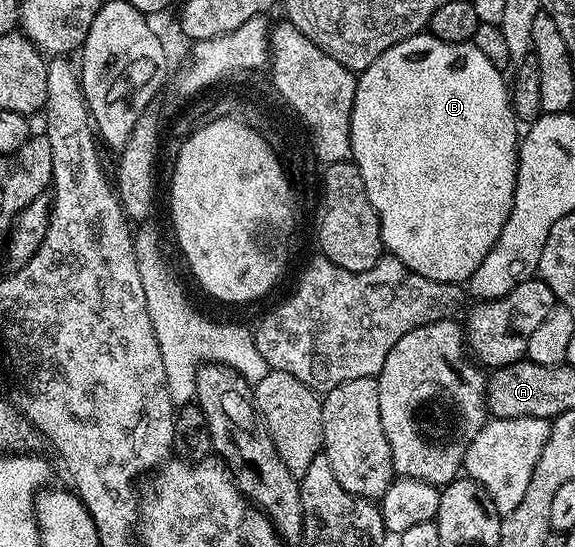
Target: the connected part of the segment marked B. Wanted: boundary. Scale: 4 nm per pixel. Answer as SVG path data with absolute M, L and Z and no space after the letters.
M428 31L416 33L414 37L395 43L371 67L360 70L357 77L357 94L351 115L351 143L353 144L352 160L356 161L363 175L363 183L367 187L367 195L371 199L371 207L379 215L381 238L386 250L398 257L408 269L423 275L432 281L468 282L470 275L487 259L487 251L495 247L495 239L499 239L499 231L503 231L503 223L507 223L507 215L511 215L511 203L515 195L517 182L517 151L519 148L519 122L513 115L513 104L509 102L510 86L503 78L502 70L495 67L484 57L483 51L471 43L447 43L433 36Z

